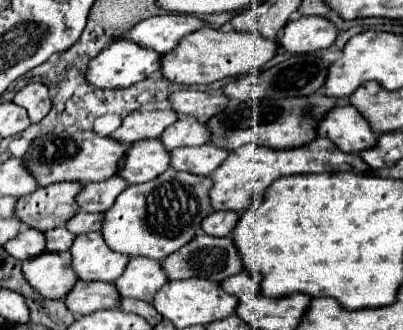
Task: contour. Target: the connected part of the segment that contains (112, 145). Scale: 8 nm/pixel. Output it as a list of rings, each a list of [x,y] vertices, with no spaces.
[[[75,131],[75,133],[59,133],[59,135],[43,135],[31,143],[31,149],[23,155],[23,163],[33,173],[39,187],[47,187],[51,183],[75,181],[75,183],[93,183],[105,181],[117,173],[117,163],[123,157],[125,147],[119,141],[109,137],[95,135],[93,131]]]

